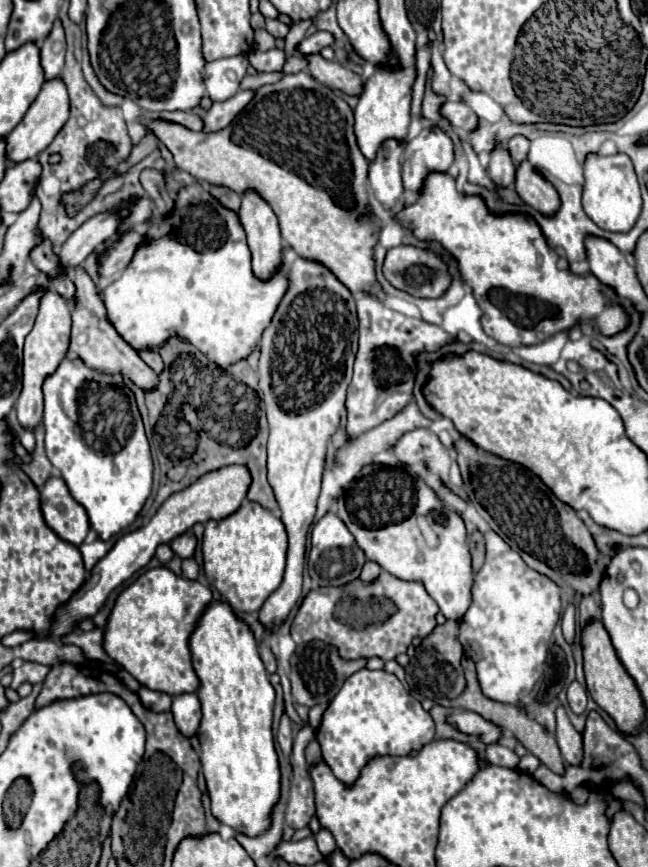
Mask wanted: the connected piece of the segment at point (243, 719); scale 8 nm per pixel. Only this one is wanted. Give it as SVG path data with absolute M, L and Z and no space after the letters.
M212 601L200 617L192 639L190 651L196 675L200 677L200 699L202 718L198 729L200 741L201 771L206 779L212 815L232 827L236 833L258 837L264 835L272 825L272 809L280 801L280 763L274 749L272 737L272 709L274 709L274 687L268 681L268 673L258 655L258 647L252 631L244 625L230 605Z

